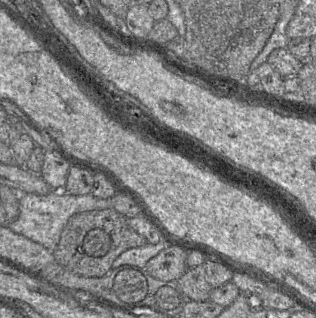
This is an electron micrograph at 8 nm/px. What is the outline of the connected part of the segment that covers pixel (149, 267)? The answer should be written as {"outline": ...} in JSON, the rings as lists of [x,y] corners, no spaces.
{"outline":[[[166,246],[146,263],[144,269],[150,276],[158,280],[177,281],[187,270],[186,258],[187,253],[182,249]]]}

